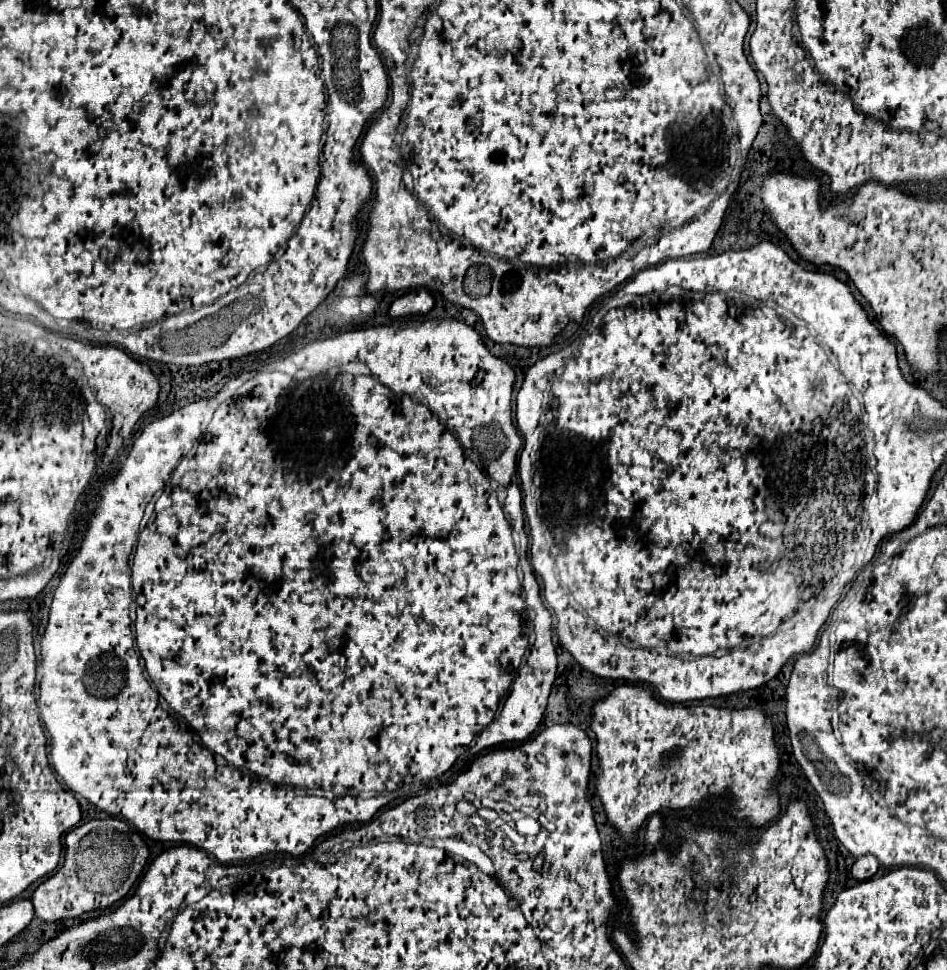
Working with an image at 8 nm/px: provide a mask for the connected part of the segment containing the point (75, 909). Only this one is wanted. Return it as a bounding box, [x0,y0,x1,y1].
[33,819,149,921]

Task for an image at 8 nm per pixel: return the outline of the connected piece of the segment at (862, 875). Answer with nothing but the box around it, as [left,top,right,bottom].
[851,855,879,881]

